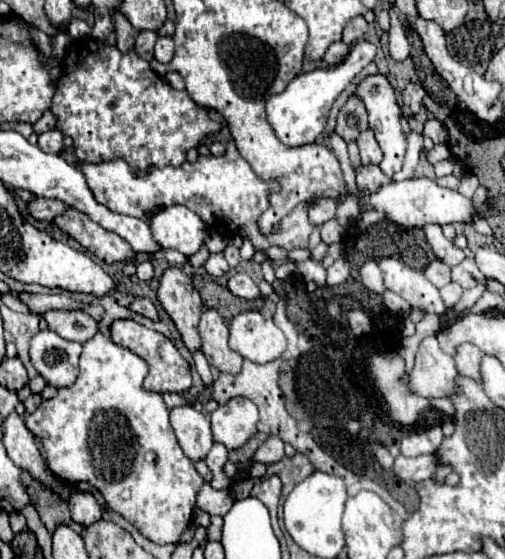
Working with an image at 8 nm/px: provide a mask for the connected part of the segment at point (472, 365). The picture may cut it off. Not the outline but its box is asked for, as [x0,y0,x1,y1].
[455,342,481,380]

